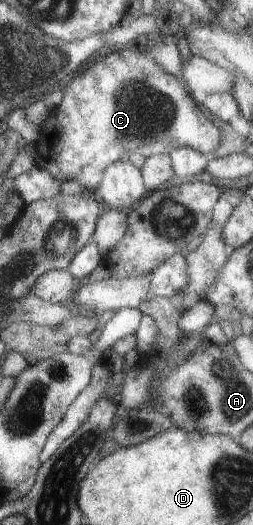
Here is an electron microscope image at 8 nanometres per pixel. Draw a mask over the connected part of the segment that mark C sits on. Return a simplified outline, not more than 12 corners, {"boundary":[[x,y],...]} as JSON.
{"boundary":[[139,41],[76,76],[37,164],[91,192],[220,128]]}

